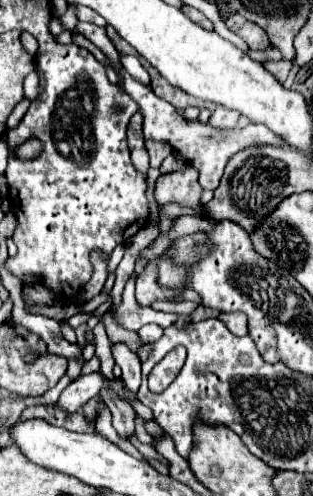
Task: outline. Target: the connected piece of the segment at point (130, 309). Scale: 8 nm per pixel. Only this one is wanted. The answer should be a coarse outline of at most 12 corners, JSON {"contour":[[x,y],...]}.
{"contour":[[136,275],[126,283],[116,323],[138,331],[146,323],[170,327],[178,315],[138,307]]}

